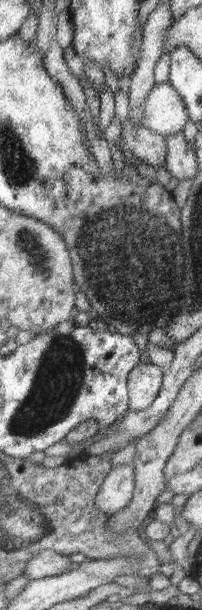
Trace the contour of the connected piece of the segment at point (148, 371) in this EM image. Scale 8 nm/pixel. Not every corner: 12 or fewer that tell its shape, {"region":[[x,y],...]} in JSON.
{"region":[[142,361],[129,375],[132,411],[146,411],[163,386],[164,367]]}

